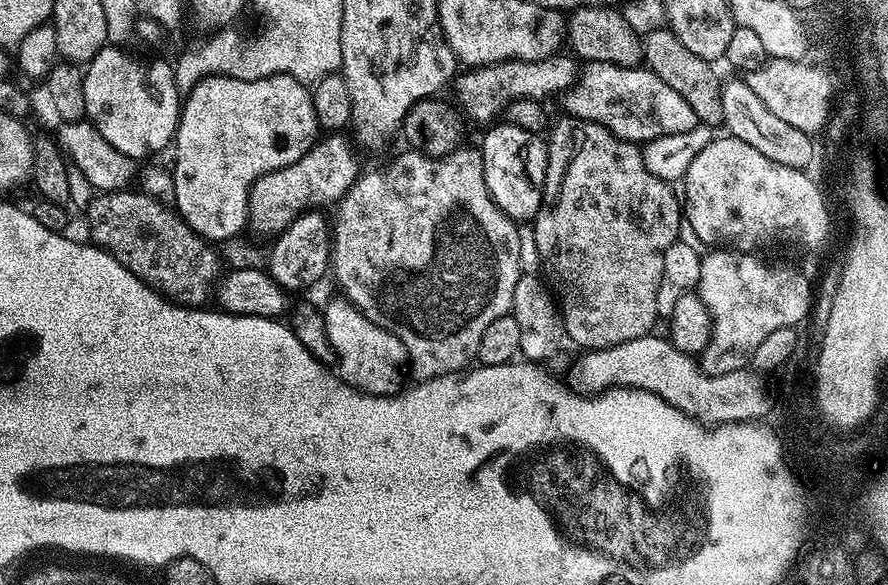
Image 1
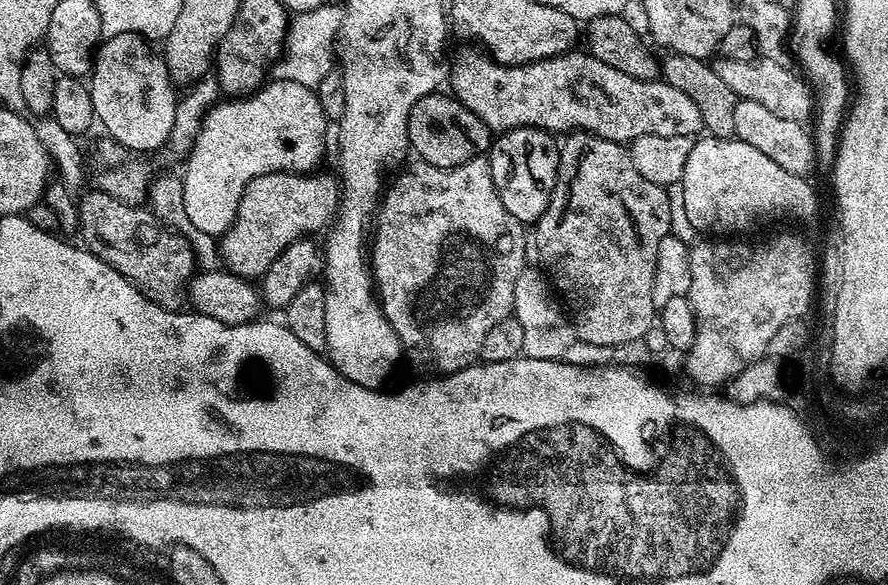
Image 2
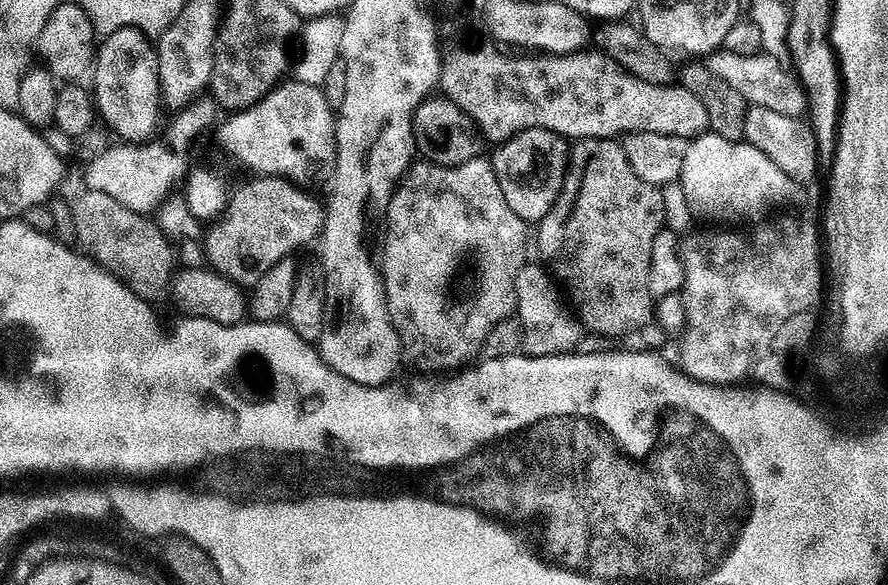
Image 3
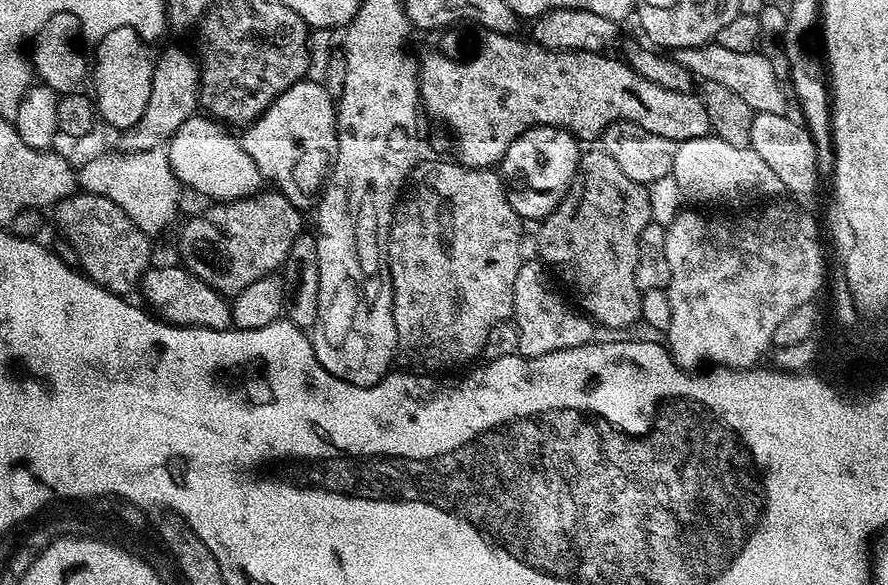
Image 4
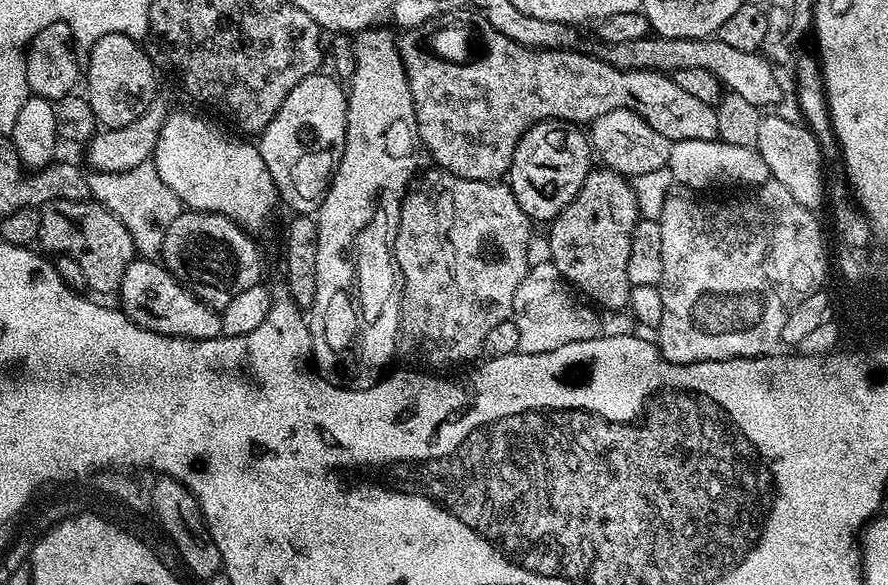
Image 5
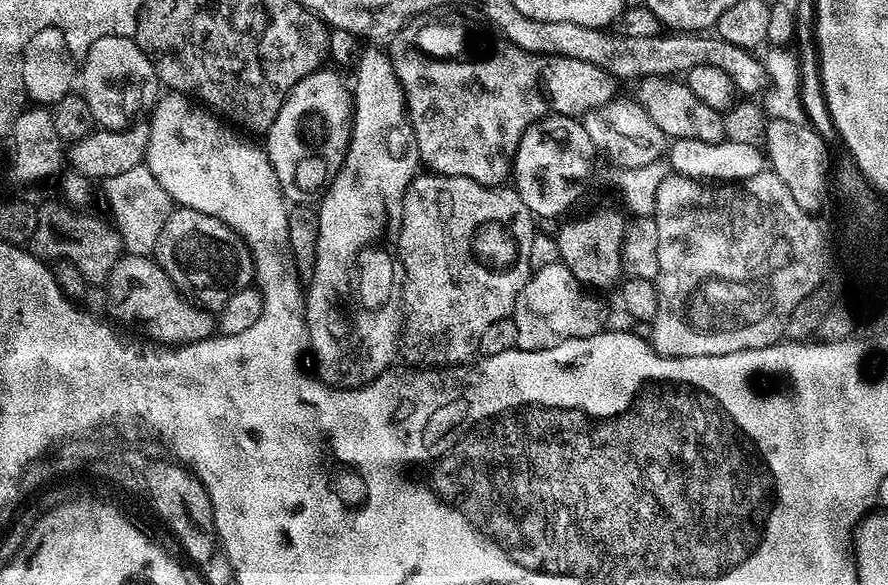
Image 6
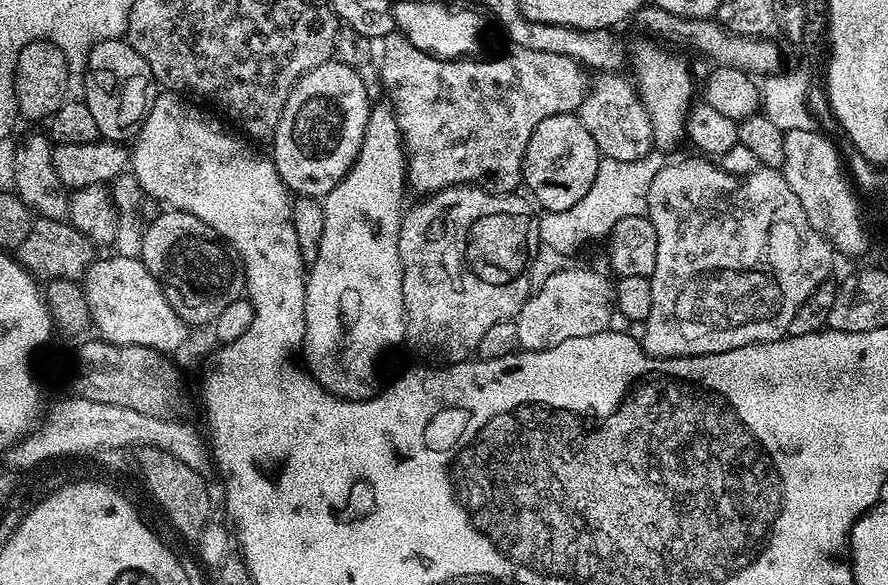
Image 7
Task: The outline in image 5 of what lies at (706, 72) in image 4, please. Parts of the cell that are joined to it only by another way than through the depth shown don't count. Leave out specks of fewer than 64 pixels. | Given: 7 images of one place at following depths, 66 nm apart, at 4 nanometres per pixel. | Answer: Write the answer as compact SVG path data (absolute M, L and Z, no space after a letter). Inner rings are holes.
M649 34L638 42L614 42L595 45L594 55L623 72L662 72L671 74L678 70L710 70L727 91L746 98L759 108L777 105L783 92L777 84L775 67L760 52L737 50L718 38L666 38Z

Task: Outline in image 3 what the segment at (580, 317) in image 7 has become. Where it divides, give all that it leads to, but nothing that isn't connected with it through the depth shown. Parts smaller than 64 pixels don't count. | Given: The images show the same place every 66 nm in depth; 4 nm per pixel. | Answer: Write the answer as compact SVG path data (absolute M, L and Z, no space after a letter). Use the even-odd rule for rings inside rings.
M525 262L514 278L514 290L516 291L515 315L524 331L523 355L563 356L565 352L574 352L581 347L582 325L570 311L557 281L550 275L547 267L536 262Z

